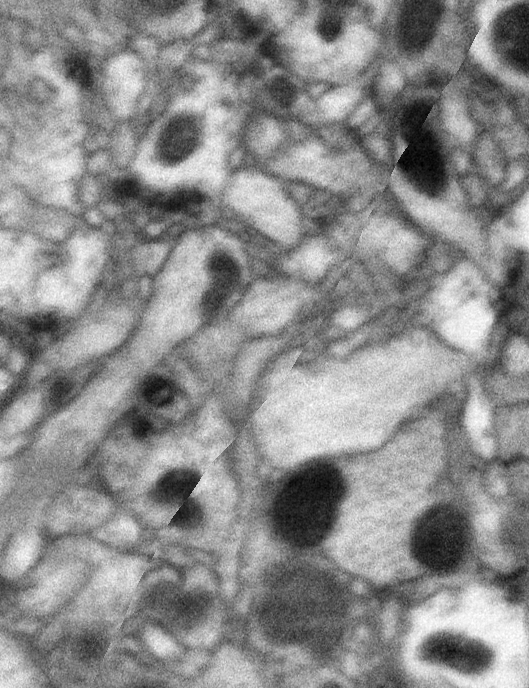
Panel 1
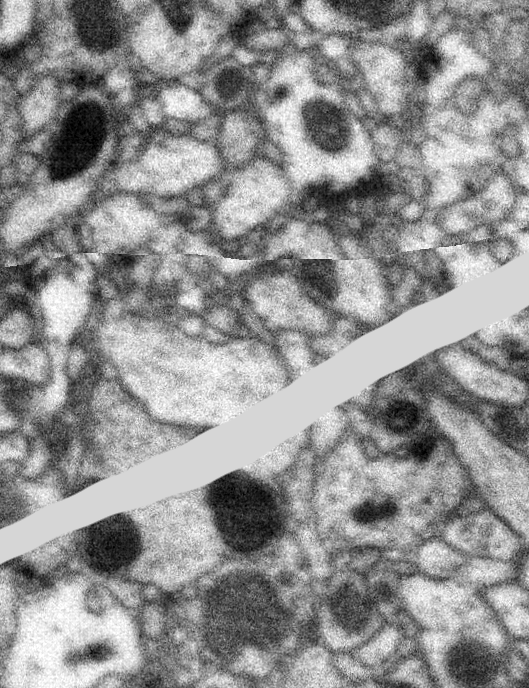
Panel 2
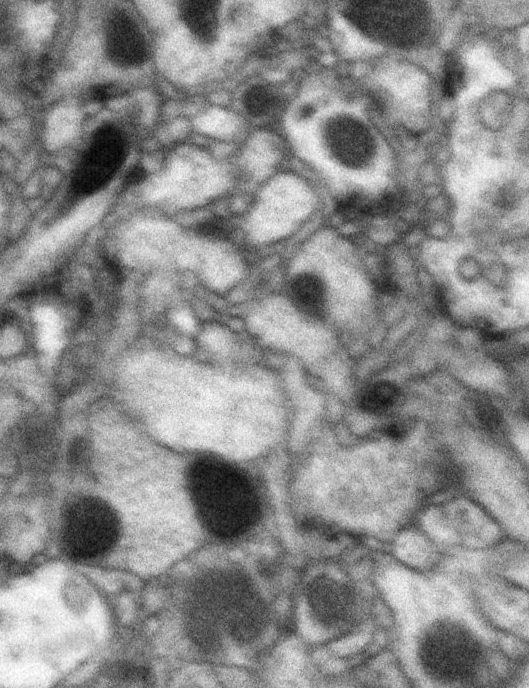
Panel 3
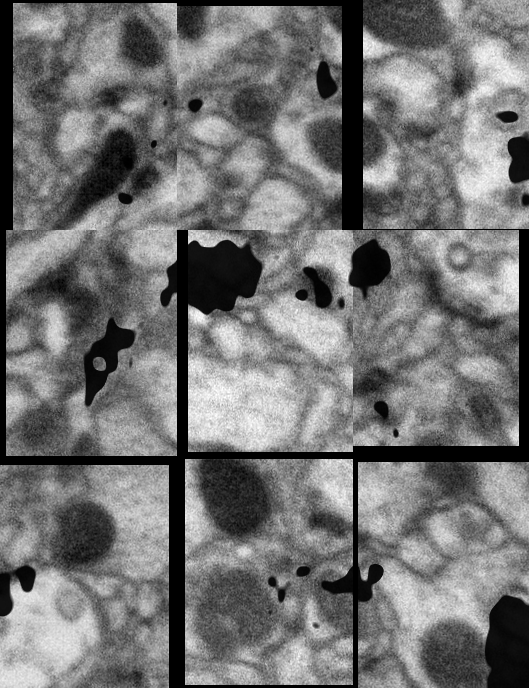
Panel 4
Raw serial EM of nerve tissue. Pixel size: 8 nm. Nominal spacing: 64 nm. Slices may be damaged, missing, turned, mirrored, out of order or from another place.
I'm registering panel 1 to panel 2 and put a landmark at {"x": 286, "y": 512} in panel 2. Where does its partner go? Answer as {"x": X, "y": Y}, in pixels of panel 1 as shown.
{"x": 261, "y": 507}

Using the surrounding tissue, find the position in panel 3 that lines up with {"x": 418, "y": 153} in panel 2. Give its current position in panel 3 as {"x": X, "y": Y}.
{"x": 444, "y": 170}

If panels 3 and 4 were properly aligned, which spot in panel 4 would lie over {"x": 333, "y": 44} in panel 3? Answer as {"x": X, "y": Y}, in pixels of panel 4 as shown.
{"x": 322, "y": 49}

